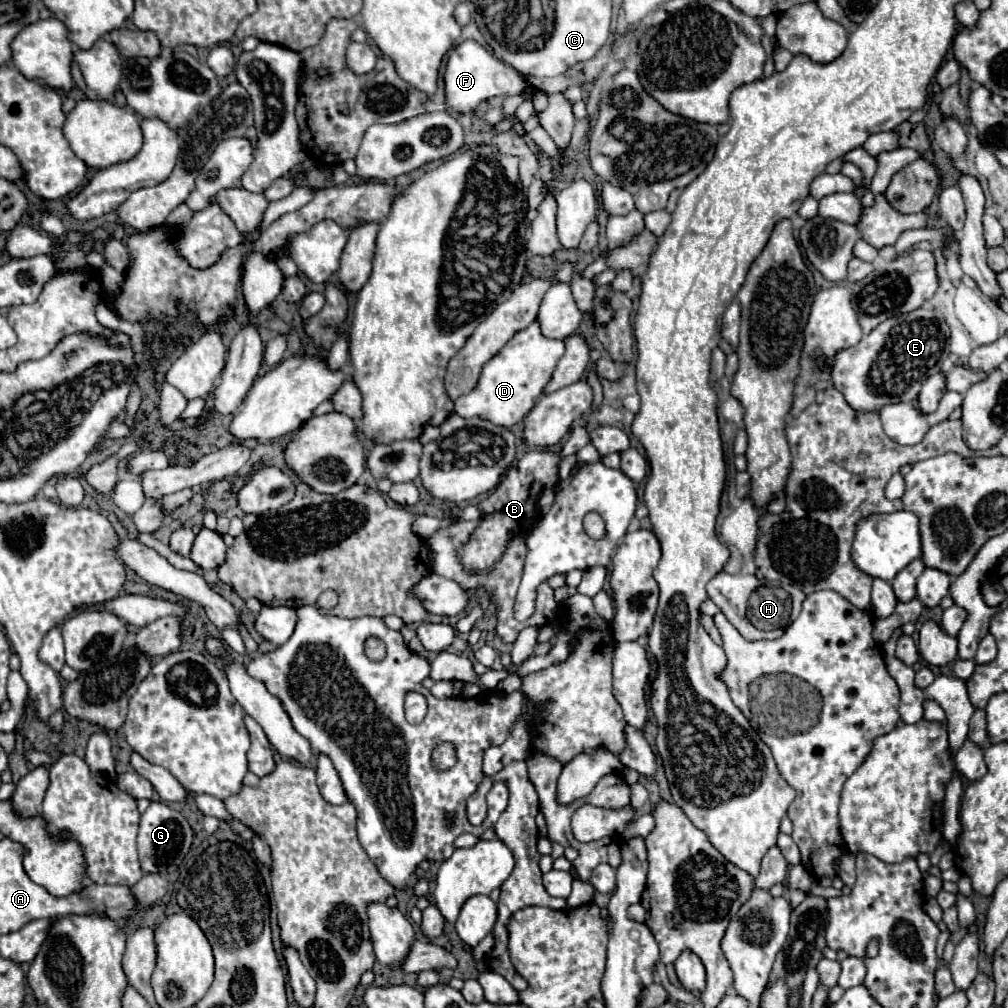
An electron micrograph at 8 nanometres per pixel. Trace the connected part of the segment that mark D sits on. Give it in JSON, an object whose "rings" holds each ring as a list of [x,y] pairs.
{"rings":[[[538,321],[530,323],[524,331],[518,331],[484,367],[476,387],[454,401],[454,413],[472,419],[482,417],[500,427],[512,427],[520,423],[526,413],[536,405],[542,389],[550,381],[558,359],[564,355],[564,341],[548,339],[540,333]]]}

